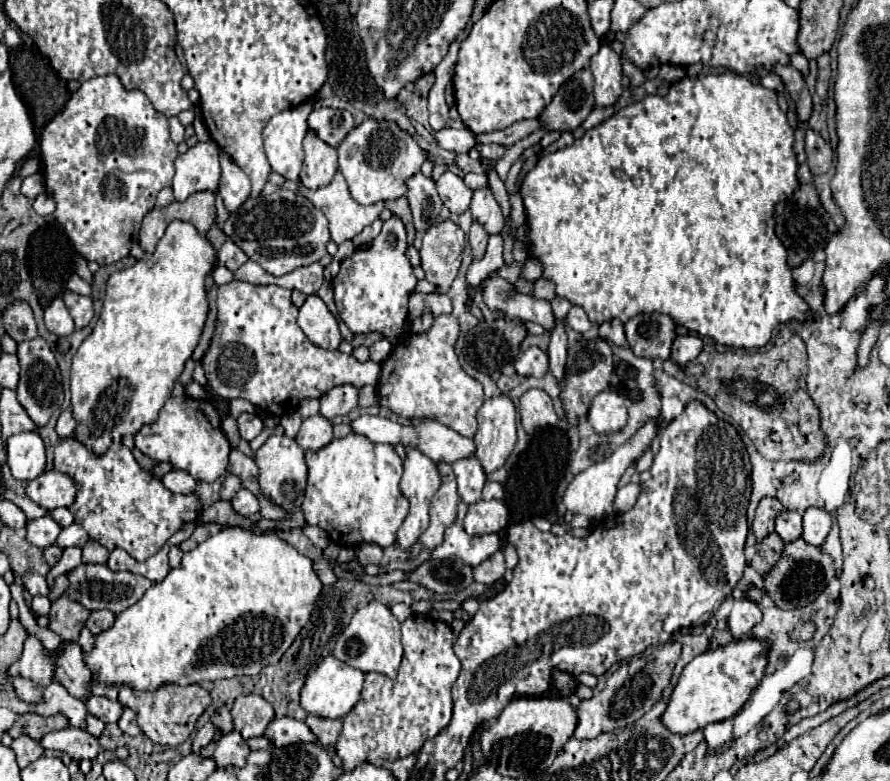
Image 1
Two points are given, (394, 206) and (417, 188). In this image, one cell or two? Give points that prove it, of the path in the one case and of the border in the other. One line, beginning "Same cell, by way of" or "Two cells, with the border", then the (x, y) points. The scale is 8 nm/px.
Two cells, with the border (405, 196), (409, 202), (409, 207), (413, 216), (413, 225), (416, 229), (416, 233)

